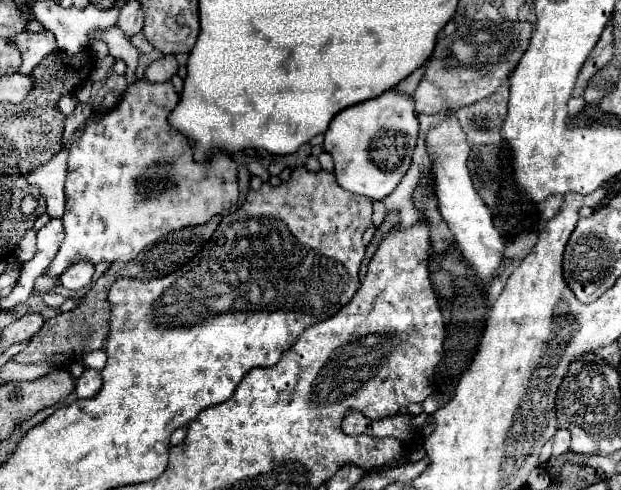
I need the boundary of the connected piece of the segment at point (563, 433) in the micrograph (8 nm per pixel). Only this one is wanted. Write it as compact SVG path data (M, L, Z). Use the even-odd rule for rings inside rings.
M559 428L559 430L555 432L555 436L553 436L553 458L563 456L563 454L569 450L569 444L571 444L569 430Z

